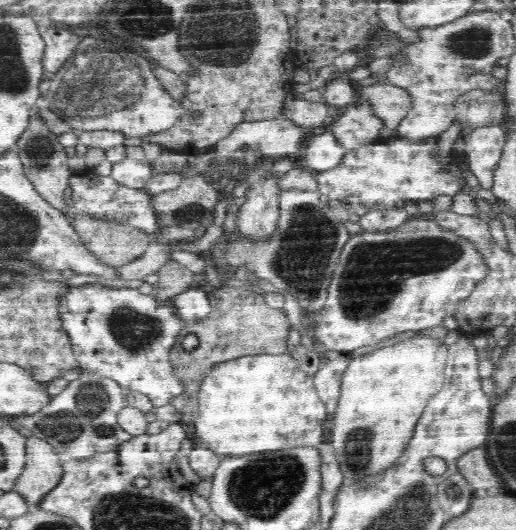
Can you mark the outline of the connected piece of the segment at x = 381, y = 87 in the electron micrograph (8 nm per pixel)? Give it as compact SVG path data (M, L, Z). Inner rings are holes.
M384 81L364 86L359 97L371 105L372 113L390 129L397 129L412 107L412 98L403 87L396 87Z

